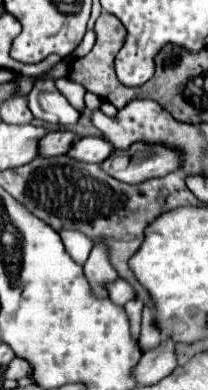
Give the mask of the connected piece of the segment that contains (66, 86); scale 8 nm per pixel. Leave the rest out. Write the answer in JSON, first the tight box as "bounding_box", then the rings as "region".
{"bounding_box":[56,78,86,112],"region":[[[62,78],[62,80],[56,82],[56,86],[60,88],[60,92],[66,96],[66,100],[68,100],[78,112],[82,112],[82,110],[86,108],[86,104],[84,104],[84,94],[86,94],[86,90],[84,90],[80,84],[74,84],[74,82],[70,82],[68,78]]]}

